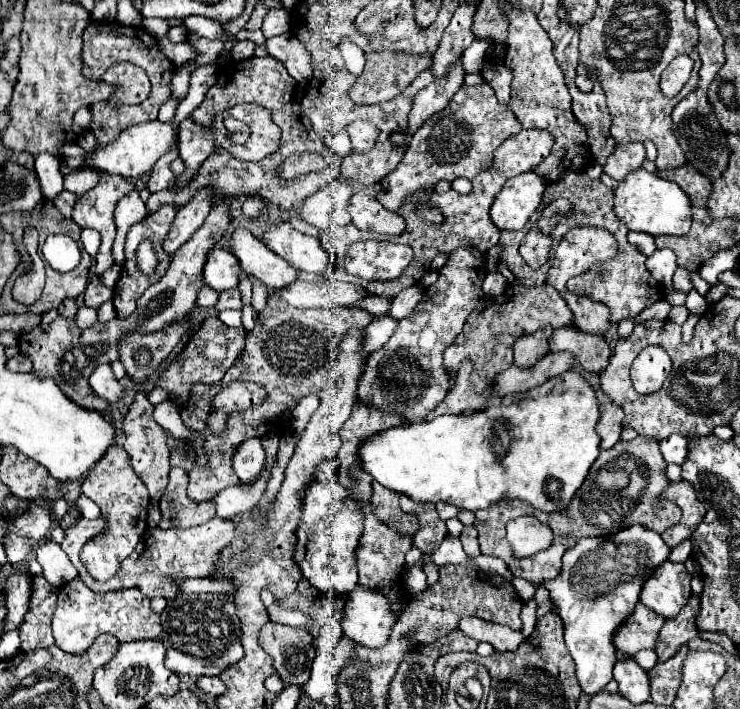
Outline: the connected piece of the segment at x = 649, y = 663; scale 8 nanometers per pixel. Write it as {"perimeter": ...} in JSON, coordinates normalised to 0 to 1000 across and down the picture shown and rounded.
{"perimeter":[[[868,917],[862,922],[857,922],[857,928],[862,931],[862,937],[868,937],[873,945],[881,945],[889,937],[889,922],[884,917]]]}

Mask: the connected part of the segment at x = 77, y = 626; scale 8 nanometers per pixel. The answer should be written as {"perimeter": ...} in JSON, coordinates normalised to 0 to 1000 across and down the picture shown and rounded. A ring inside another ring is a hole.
{"perimeter":[[[103,815],[78,832],[78,858],[70,872],[70,889],[78,914],[95,922],[111,922],[141,891],[154,894],[162,906],[184,906],[197,900],[214,900],[219,883],[214,866],[208,866],[203,858],[203,843],[192,841],[192,835],[159,832],[130,838]]]}

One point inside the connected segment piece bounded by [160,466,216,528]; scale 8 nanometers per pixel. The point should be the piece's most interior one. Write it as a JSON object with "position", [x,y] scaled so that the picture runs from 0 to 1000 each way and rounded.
{"position":[249,722]}

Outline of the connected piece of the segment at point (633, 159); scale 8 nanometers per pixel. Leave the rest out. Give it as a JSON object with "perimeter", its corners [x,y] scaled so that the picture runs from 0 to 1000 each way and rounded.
{"perimeter":[[[851,200],[843,206],[832,206],[816,231],[816,243],[832,254],[841,254],[841,248],[849,248],[851,243],[868,237],[870,226],[873,226],[873,212],[868,203]]]}

